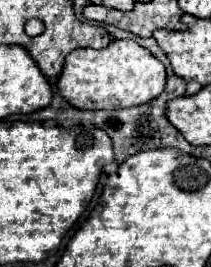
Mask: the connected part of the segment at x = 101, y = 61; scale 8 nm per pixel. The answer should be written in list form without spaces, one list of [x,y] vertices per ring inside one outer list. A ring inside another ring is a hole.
[[[112,40],[108,48],[76,48],[66,60],[56,82],[62,98],[78,110],[132,108],[154,100],[166,84],[166,68],[134,40]]]

